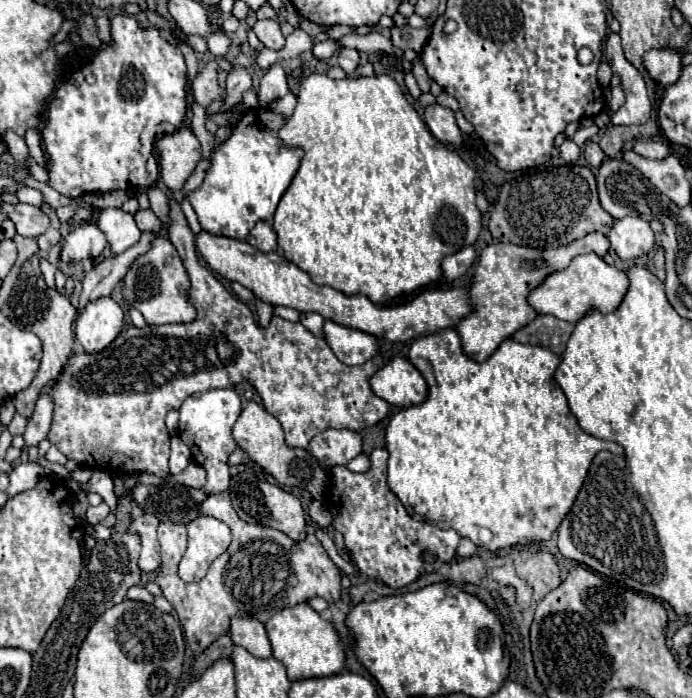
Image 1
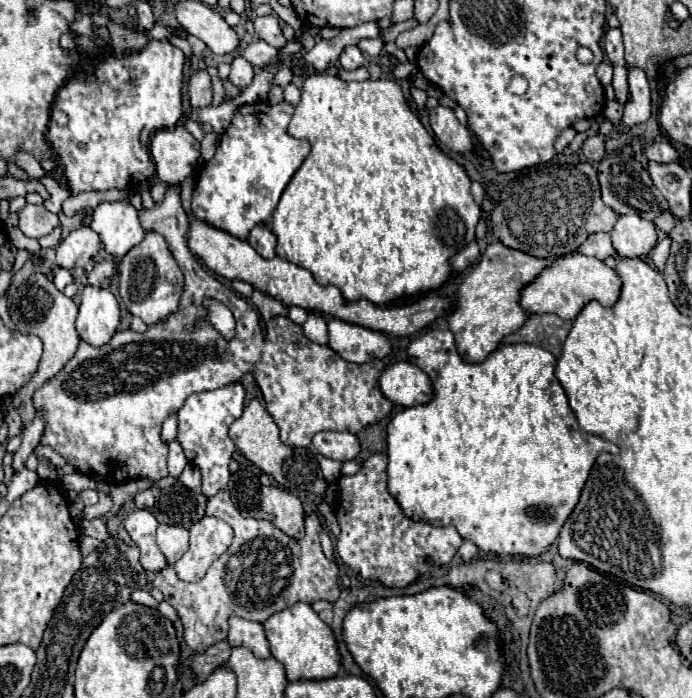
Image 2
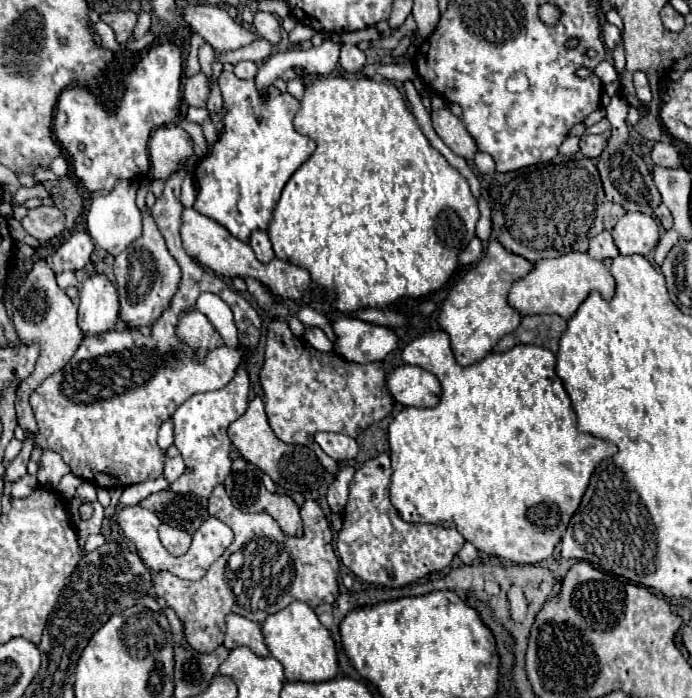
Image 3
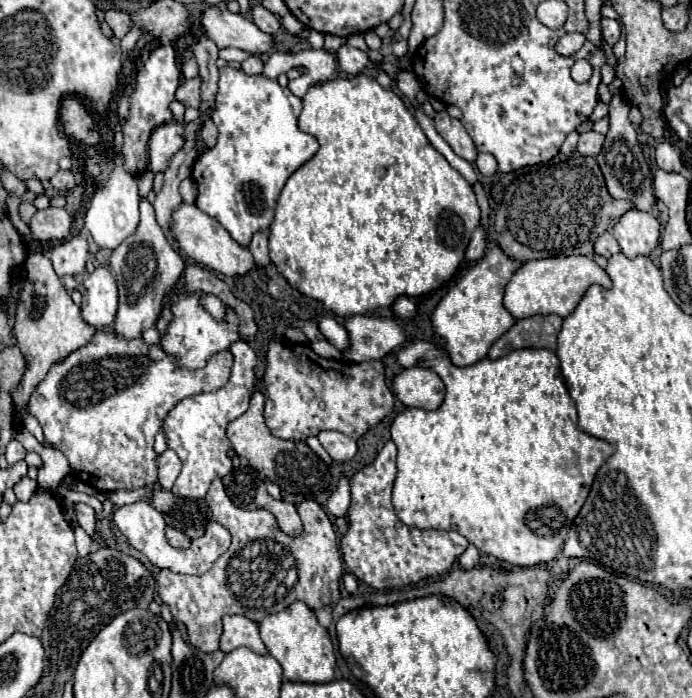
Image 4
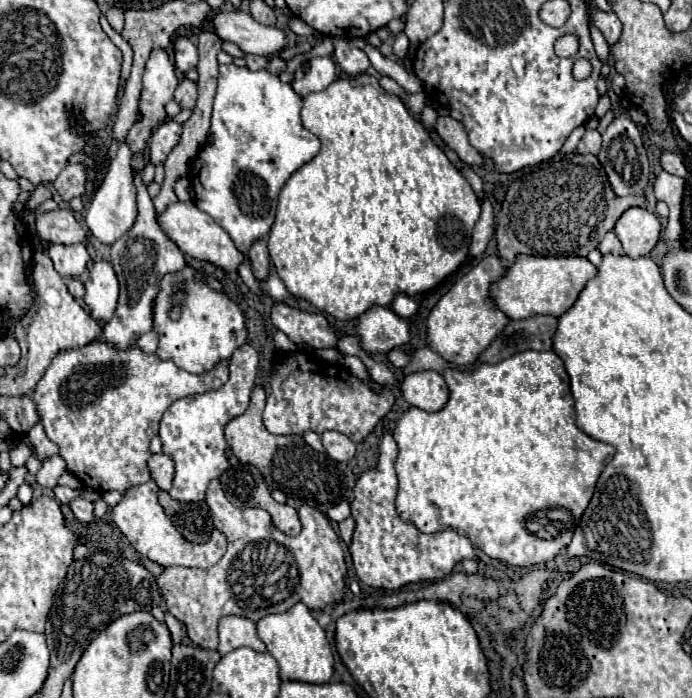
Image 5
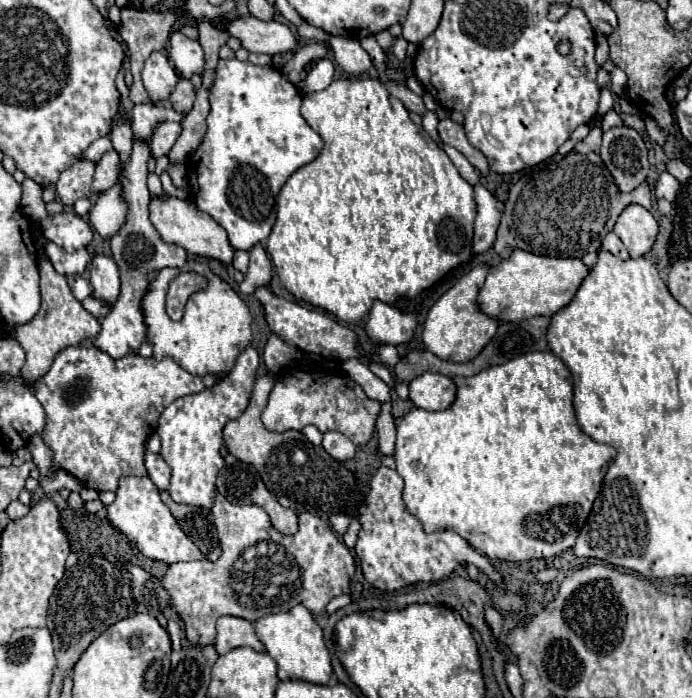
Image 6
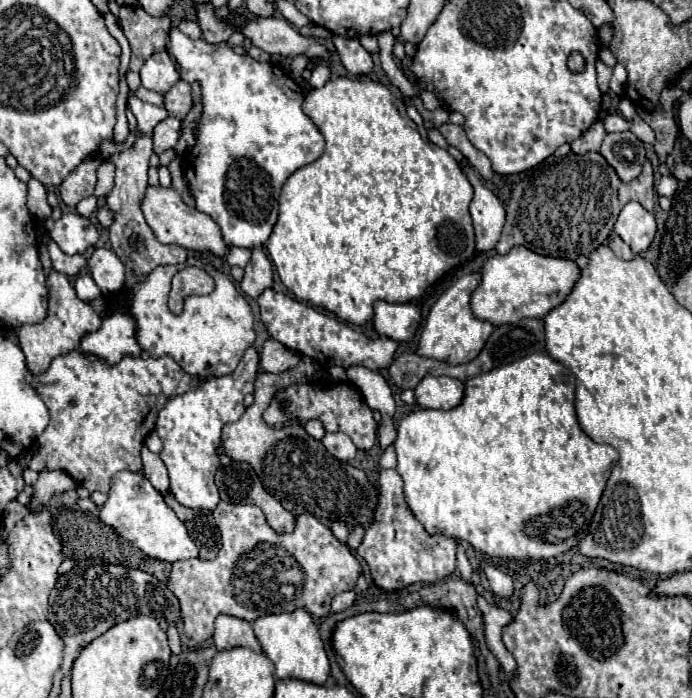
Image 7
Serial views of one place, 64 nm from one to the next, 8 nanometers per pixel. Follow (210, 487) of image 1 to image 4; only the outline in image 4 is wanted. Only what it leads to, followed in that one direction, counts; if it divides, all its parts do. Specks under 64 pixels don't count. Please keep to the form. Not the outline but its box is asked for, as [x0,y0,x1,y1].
[164,294,256,498]

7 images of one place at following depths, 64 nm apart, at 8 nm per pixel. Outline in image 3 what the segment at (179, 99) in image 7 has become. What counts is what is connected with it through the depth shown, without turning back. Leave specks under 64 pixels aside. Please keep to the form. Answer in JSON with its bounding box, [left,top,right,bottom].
[184,72,210,108]

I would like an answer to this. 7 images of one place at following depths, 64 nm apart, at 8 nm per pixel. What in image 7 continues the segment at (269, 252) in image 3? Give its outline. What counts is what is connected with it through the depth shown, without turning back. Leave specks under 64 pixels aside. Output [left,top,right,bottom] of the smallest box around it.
[240,248,274,298]

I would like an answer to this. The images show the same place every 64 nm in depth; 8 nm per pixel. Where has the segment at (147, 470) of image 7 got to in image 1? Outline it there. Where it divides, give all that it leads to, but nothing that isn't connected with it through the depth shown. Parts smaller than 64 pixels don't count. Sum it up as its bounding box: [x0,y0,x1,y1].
[170,436,192,476]

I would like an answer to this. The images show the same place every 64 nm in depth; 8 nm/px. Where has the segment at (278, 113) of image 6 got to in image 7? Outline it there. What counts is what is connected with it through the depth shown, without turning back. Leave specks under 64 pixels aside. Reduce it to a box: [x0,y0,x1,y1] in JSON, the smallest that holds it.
[170,28,324,248]

